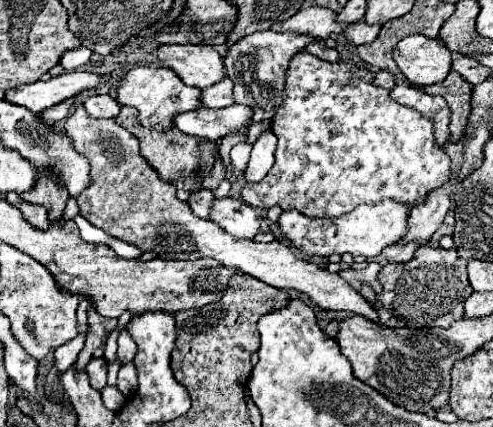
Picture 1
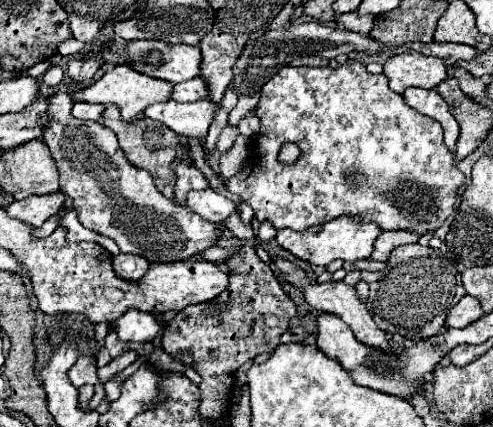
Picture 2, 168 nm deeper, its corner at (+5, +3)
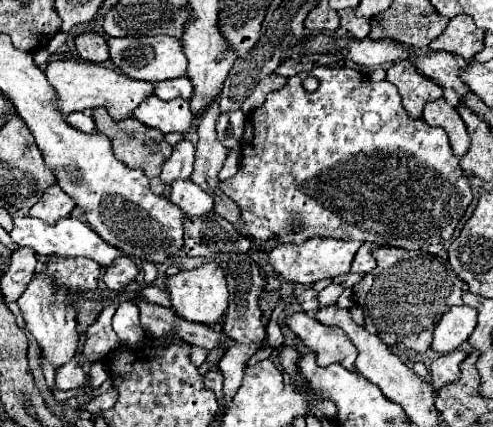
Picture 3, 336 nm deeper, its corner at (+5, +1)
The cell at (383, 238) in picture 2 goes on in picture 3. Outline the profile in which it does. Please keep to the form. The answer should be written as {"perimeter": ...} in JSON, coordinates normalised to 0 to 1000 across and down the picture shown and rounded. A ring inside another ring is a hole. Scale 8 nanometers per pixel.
{"perimeter":[[[738,569],[722,602],[718,602],[718,616],[714,616],[714,639],[751,639],[759,625],[763,625],[763,611],[755,602],[755,583],[767,583],[771,574],[763,569]]]}

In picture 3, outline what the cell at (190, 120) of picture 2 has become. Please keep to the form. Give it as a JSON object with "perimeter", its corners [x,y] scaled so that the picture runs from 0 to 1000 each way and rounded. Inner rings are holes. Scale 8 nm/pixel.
{"perimeter":[[[308,222],[272,260],[272,269],[284,288],[300,297],[320,297],[333,311],[361,307],[377,316],[389,297],[398,297],[402,274],[389,265],[381,232],[349,232],[329,237],[325,227]]]}

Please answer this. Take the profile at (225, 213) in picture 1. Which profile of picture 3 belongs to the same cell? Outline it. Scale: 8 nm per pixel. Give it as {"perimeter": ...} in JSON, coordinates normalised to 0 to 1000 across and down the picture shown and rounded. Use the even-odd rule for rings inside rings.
{"perimeter":[[[353,424],[345,433],[345,471],[385,508],[410,508],[434,494],[434,466],[389,424]]]}

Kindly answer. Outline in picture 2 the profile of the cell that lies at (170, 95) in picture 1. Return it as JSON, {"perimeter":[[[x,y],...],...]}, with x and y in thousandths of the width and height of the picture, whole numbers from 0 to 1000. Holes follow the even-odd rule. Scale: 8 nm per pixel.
{"perimeter":[[[235,152],[223,166],[215,166],[199,190],[191,190],[187,199],[178,199],[174,208],[150,213],[142,218],[142,227],[150,237],[170,237],[170,241],[207,241],[207,246],[239,246],[247,279],[252,283],[272,283],[280,279],[280,269],[308,241],[325,241],[325,237],[341,237],[349,218],[349,199],[341,190],[325,190],[325,185],[308,185],[300,176],[284,176],[280,166],[268,166],[260,152]]]}

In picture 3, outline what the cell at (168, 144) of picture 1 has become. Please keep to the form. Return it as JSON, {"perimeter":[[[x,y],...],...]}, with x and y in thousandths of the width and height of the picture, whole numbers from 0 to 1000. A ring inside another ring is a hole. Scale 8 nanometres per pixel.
{"perimeter":[[[191,255],[187,274],[195,283],[195,307],[219,316],[227,326],[227,344],[231,344],[231,363],[256,382],[268,396],[288,396],[296,405],[296,415],[304,419],[304,443],[316,457],[333,457],[337,433],[325,424],[325,396],[333,386],[333,377],[341,372],[341,363],[349,363],[349,340],[337,330],[333,311],[325,311],[325,302],[300,302],[296,293],[284,293],[272,274],[260,274],[252,283],[231,283],[227,274],[219,274],[215,255]]]}

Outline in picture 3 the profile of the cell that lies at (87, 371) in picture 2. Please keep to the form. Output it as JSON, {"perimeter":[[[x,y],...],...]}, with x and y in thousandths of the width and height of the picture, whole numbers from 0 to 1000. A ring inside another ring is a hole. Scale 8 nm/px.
{"perimeter":[[[154,841],[126,855],[122,869],[114,874],[114,911],[122,916],[146,916],[178,902],[183,902],[183,878],[170,874],[170,864],[158,855]]]}

